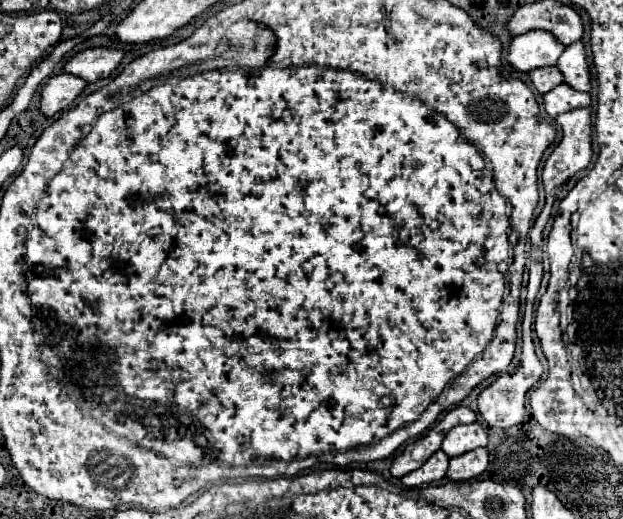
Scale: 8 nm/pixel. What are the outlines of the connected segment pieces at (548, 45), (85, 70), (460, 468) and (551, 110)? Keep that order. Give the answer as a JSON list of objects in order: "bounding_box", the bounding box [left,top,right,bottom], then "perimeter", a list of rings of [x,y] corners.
[{"bounding_box":[506,30,566,72],"perimeter":[[[530,30],[528,34],[520,34],[512,38],[506,60],[518,72],[530,72],[540,66],[556,64],[564,48],[566,46],[562,42],[556,42],[554,34],[546,30]]]},{"bounding_box":[64,48,124,82],"perimeter":[[[88,48],[78,52],[66,66],[64,72],[76,74],[86,82],[100,82],[110,78],[110,74],[118,68],[124,58],[124,50],[120,48]]]},{"bounding_box":[446,448,488,482],"perimeter":[[[478,448],[462,456],[450,458],[450,468],[446,476],[454,482],[466,482],[466,480],[478,478],[482,472],[486,472],[486,468],[488,468],[488,450]]]},{"bounding_box":[544,82,590,118],"perimeter":[[[566,82],[558,84],[554,90],[544,94],[544,108],[552,118],[556,118],[562,112],[570,112],[582,106],[590,106],[590,94],[578,92],[570,88]]]}]

